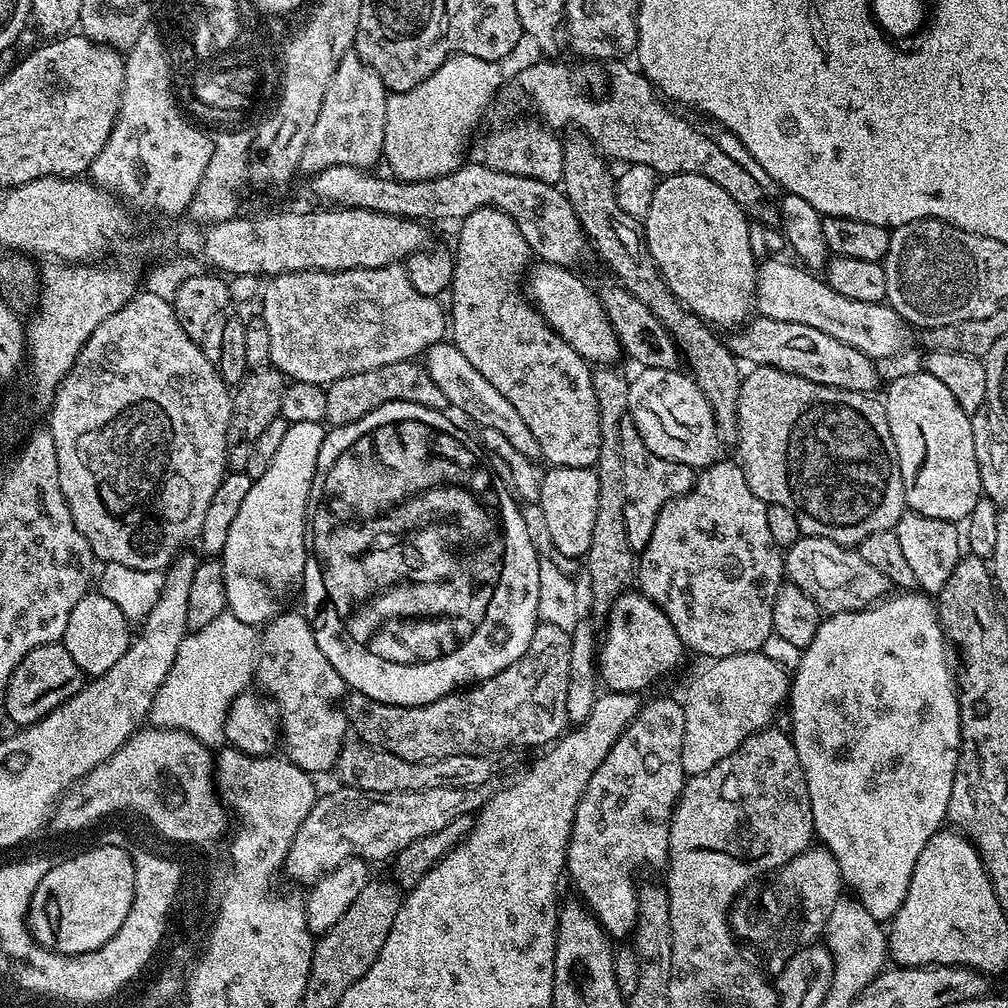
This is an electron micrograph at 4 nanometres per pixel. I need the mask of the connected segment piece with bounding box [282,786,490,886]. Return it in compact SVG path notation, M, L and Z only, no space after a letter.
M340 786L337 789L337 792L332 792L329 796L321 795L317 799L310 814L306 814L298 834L292 840L290 850L284 859L282 872L296 884L304 884L303 886L316 884L325 874L334 871L348 860L359 858L365 862L391 861L410 843L417 841L418 838L437 833L438 830L449 825L454 818L479 813L490 795L487 787L478 786L469 788L438 786L434 790L417 792L363 792L347 786Z

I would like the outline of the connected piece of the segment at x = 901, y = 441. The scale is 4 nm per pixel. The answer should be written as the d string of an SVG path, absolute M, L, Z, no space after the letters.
M917 370L917 372L908 372L905 376L900 376L888 388L888 397L883 397L882 403L886 410L886 418L890 422L890 434L894 438L894 446L896 447L896 461L900 467L902 474L902 486L904 487L904 502L911 511L922 514L926 518L942 518L953 522L967 521L970 510L974 510L974 506L982 499L982 478L978 478L978 462L974 458L974 430L972 429L972 418L967 416L962 410L962 406L958 406L958 402L954 402L954 394L950 394L950 390L946 390L946 386L942 386L942 382L938 382L938 378L934 378L930 373Z

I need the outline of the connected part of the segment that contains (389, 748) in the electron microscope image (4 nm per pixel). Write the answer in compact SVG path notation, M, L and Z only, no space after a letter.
M543 622L537 623L534 638L530 638L530 646L526 646L526 654L522 654L518 662L506 666L506 670L494 674L489 680L481 680L429 704L387 704L374 698L366 698L361 692L349 691L342 704L344 715L348 718L348 727L353 733L357 732L360 735L357 737L369 748L389 752L415 764L419 760L437 760L454 754L492 758L495 757L495 752L504 752L507 748L551 745L560 739L569 723L566 714L566 686L570 674L571 645L572 638L566 630Z

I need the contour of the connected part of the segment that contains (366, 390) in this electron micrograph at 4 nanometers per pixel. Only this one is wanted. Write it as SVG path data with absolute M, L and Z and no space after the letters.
M415 359L394 362L390 366L382 366L376 370L366 370L357 376L338 378L324 388L324 393L326 394L326 414L324 415L324 420L332 428L341 428L350 422L358 422L358 418L366 418L366 414L370 414L370 410L378 410L378 406L382 406L386 402L414 402L418 406L441 410L449 407L446 394L442 394L442 390L438 390L438 385L434 383L434 378L430 378L425 368L417 363Z

